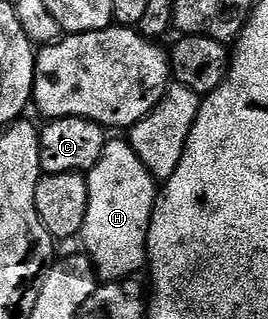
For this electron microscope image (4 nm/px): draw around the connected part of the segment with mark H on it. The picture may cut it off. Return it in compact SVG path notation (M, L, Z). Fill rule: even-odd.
M115 138L108 139L101 158L85 179L89 206L81 233L82 251L95 265L100 281L118 282L134 277L147 264L147 235L157 199L157 181L130 143Z

